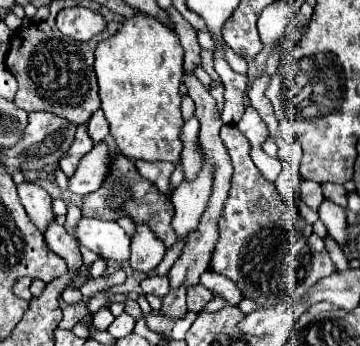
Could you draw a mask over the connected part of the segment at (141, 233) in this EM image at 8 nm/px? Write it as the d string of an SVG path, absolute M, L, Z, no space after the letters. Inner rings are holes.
M137 224L135 234L131 236L131 256L129 264L139 272L151 272L165 256L165 244L159 240L159 236L147 226Z

